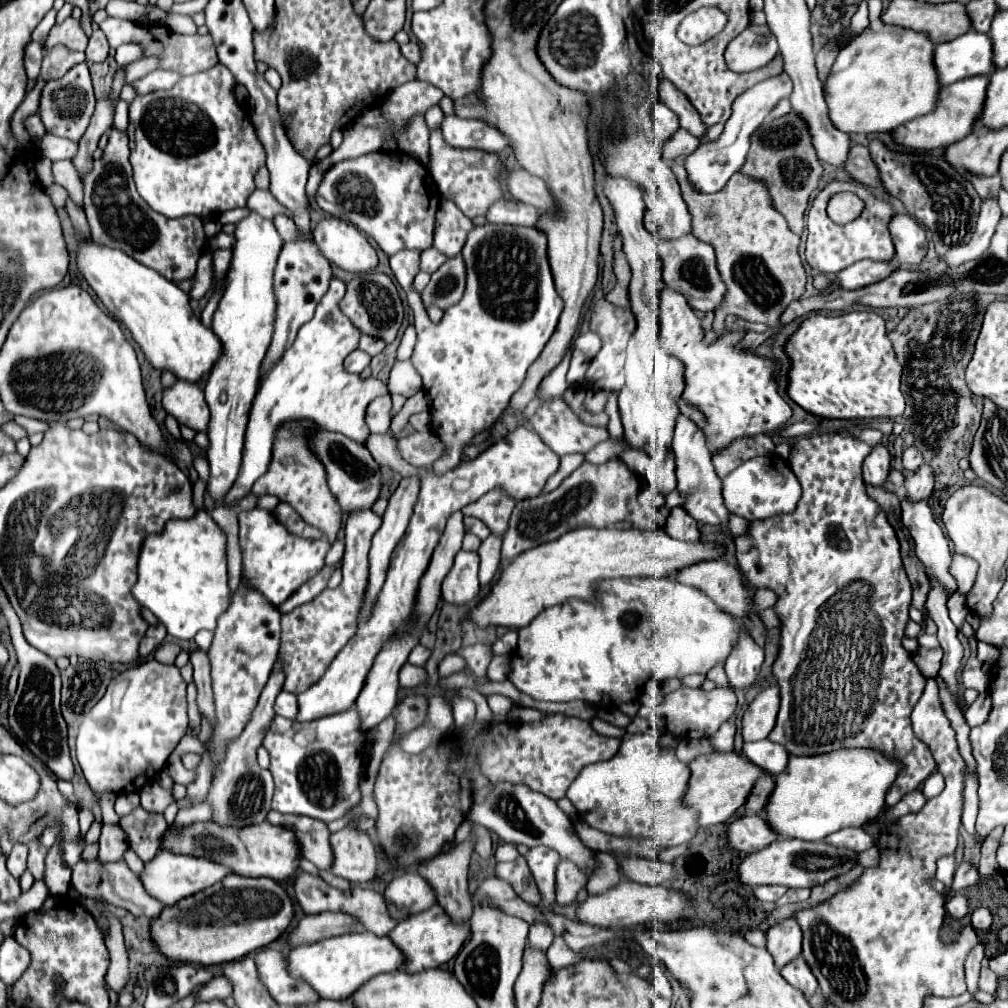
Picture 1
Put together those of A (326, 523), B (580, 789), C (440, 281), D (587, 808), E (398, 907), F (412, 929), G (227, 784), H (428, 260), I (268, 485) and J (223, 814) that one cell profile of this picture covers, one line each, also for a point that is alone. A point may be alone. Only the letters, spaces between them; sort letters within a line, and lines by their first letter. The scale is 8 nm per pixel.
A I
B D
C
E
F
G J
H

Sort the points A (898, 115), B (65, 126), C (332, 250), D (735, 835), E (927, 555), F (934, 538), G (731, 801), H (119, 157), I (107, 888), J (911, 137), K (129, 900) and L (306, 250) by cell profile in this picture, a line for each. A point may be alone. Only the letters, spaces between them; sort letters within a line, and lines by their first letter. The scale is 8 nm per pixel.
A
B
C
D
E F
G
H
I K
J
L

